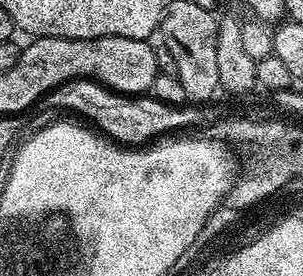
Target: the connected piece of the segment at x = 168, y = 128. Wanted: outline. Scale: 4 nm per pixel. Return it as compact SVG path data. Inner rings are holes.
M71 79L69 83L56 87L48 92L46 103L52 107L65 107L66 110L81 115L76 116L81 120L89 119L84 121L120 145L148 145L161 137L179 132L176 131L179 127L207 128L214 119L214 113L210 109L212 107L208 105L172 106L147 94L122 95L118 91L103 87L100 83L93 83L91 79Z

